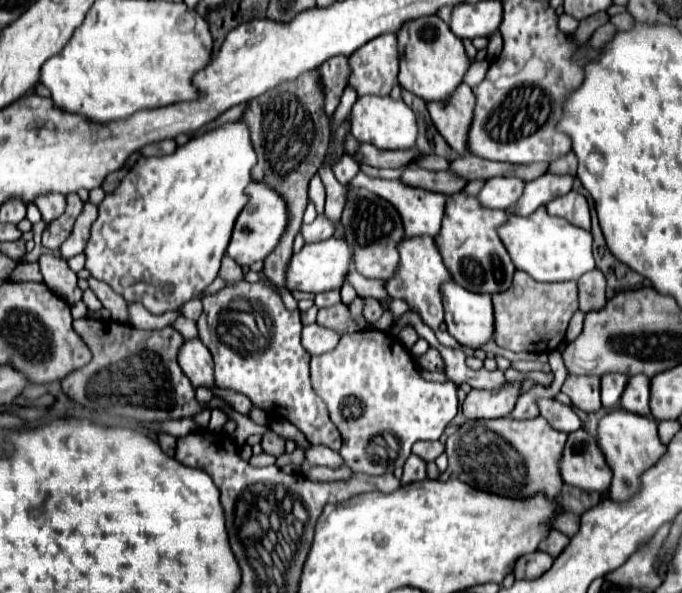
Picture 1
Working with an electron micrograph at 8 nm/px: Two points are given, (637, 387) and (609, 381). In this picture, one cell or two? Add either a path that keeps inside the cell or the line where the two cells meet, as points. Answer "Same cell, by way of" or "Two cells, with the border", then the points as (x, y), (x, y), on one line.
Two cells, with the border (617, 408), (620, 396), (622, 396), (622, 392), (624, 391), (626, 384), (628, 383), (629, 377)

